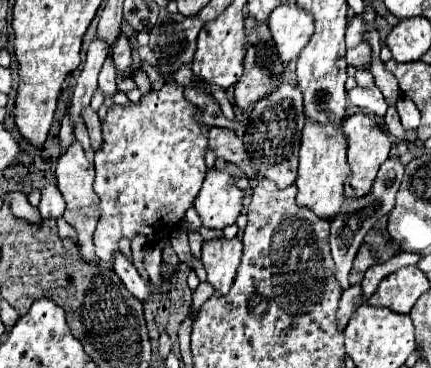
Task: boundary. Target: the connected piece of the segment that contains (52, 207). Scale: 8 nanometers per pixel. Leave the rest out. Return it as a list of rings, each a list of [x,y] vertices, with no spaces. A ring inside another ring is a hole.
[[[47,184],[41,190],[41,204],[39,204],[41,216],[57,220],[63,216],[63,208],[65,208],[65,200],[63,200],[59,188],[55,184]]]

